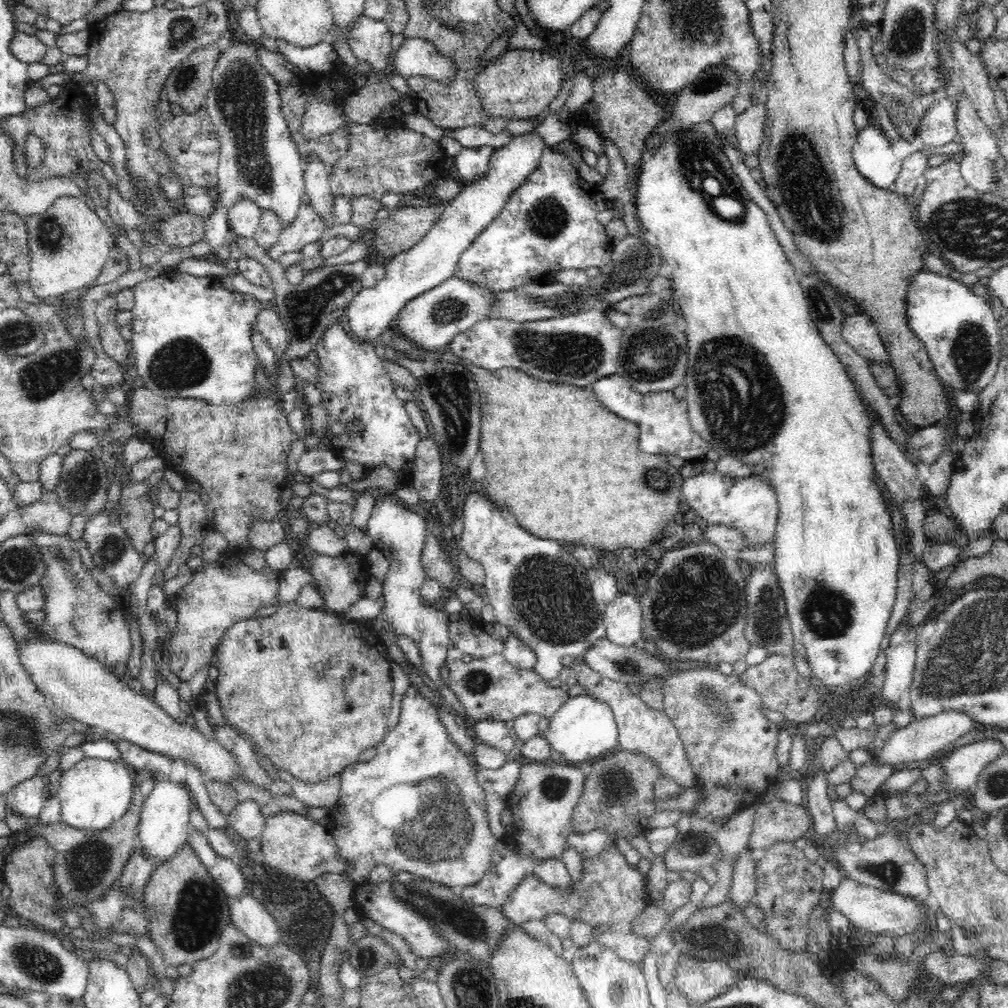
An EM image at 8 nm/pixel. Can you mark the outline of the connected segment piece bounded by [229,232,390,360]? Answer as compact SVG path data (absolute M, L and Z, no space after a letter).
M229 232L236 245L240 246L240 250L244 256L257 260L260 264L264 265L268 276L271 278L271 286L276 293L276 300L272 301L275 310L285 327L290 333L290 346L285 350L286 356L290 356L291 360L294 358L304 358L308 356L308 352L315 350L316 345L320 342L323 332L334 321L332 312L346 308L348 302L352 301L358 292L363 290L361 285L362 273L366 270L368 265L372 265L378 261L388 263L390 258L383 258L372 254L365 258L353 263L329 265L321 269L306 272L303 280L298 284L291 284L286 275L284 275L284 267L276 260L272 260L267 254L266 249L258 246L254 237L240 238L233 232Z

